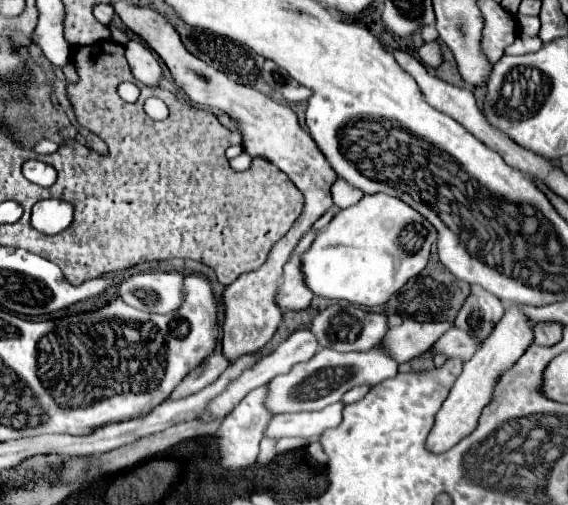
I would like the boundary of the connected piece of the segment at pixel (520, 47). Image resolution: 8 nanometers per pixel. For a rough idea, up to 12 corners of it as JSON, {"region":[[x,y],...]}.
{"region":[[519,35],[505,51],[507,55],[525,55],[541,47],[539,37]]}

